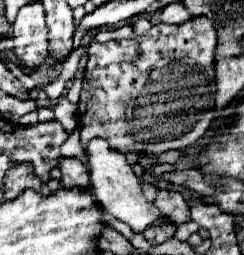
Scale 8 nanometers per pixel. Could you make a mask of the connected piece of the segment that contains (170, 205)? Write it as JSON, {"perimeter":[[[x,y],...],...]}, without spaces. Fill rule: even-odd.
{"perimeter":[[[158,189],[158,195],[154,199],[154,205],[158,209],[162,209],[162,213],[166,213],[174,225],[182,225],[190,219],[190,207],[184,201],[184,197],[172,189]]]}

